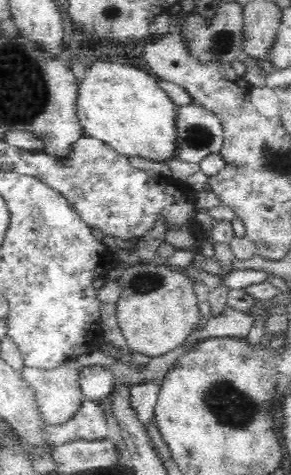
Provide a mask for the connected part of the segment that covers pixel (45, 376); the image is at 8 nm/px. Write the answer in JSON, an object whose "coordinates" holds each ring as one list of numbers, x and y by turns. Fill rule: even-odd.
{"coordinates":[[93,347,84,355,78,356,76,359,70,361,65,361,57,368,24,366,20,372,23,379,27,380,27,383,31,383,35,389,35,397,37,397,37,404,39,405,39,411,42,412,43,419,45,419,49,425,60,425,65,424,67,421,71,420,73,416,76,416,84,401,79,384,78,370,81,367,91,366,92,364,99,362,102,365,107,365,107,367,109,367,113,361,119,360,121,354,122,351,118,349,117,352,111,354,101,352,99,349]]}

